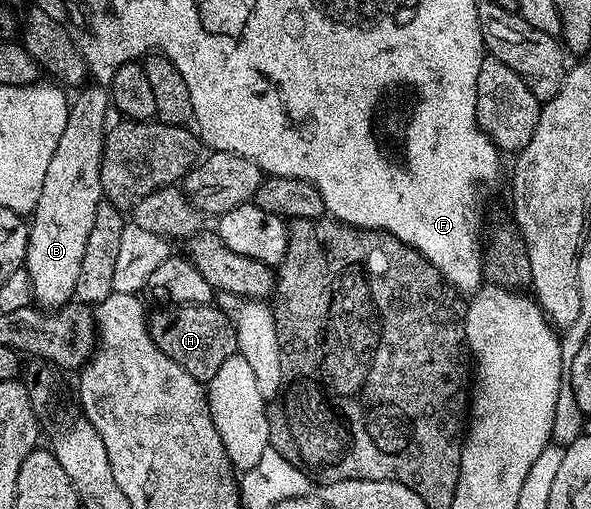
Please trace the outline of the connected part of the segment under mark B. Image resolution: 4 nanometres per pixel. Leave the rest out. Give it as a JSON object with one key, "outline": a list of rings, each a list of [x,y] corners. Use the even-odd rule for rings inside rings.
{"outline":[[[102,83],[92,85],[92,88],[84,87],[84,92],[70,101],[68,120],[61,138],[57,138],[57,150],[49,158],[49,170],[45,170],[41,198],[37,198],[37,206],[29,216],[25,267],[31,279],[34,303],[41,309],[59,309],[74,297],[81,257],[93,230],[95,212],[104,199],[99,179],[103,137],[109,124],[109,92]]]}

